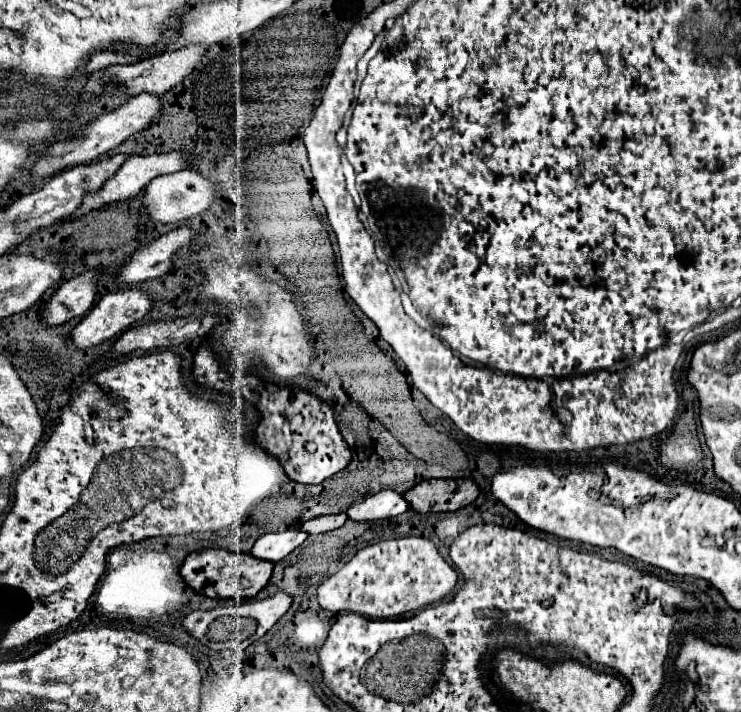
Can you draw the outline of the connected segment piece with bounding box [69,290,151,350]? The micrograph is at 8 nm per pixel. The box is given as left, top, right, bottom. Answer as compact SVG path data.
M121 290L121 292L111 292L111 294L105 294L91 310L89 314L83 316L83 320L71 330L69 334L69 340L71 340L71 346L79 348L79 350L87 350L91 346L97 346L113 336L117 336L119 332L127 330L133 322L139 322L151 308L151 298L141 292L141 290Z

